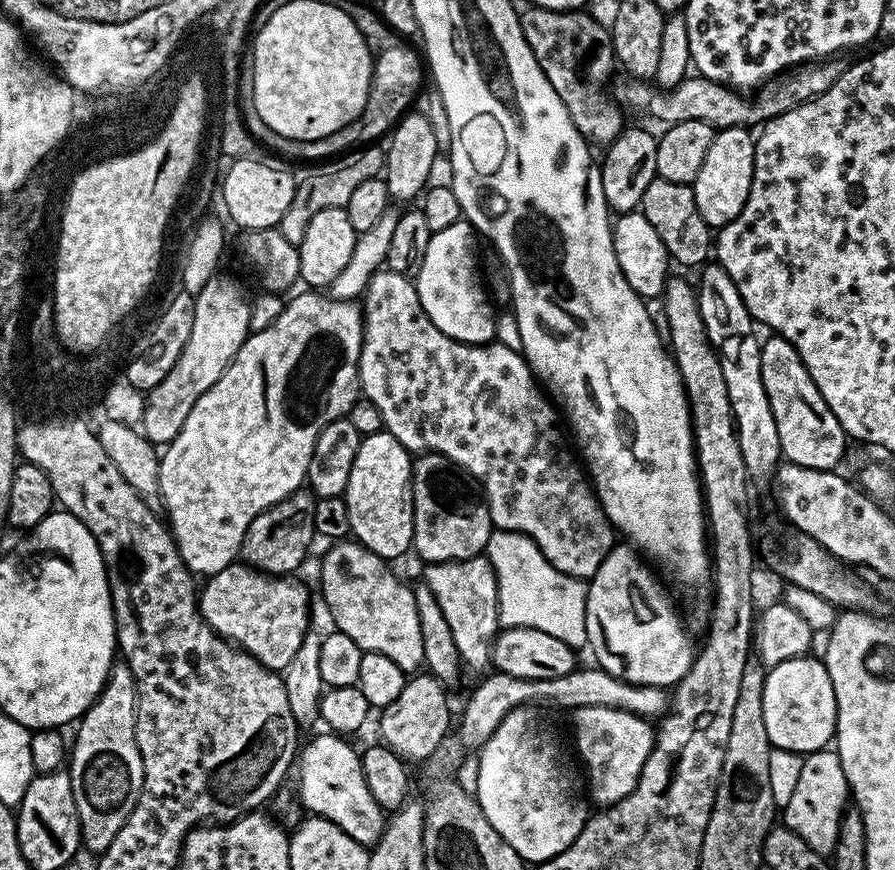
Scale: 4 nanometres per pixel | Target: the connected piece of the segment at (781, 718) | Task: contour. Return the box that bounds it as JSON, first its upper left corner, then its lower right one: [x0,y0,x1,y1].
[762,654,836,754]

